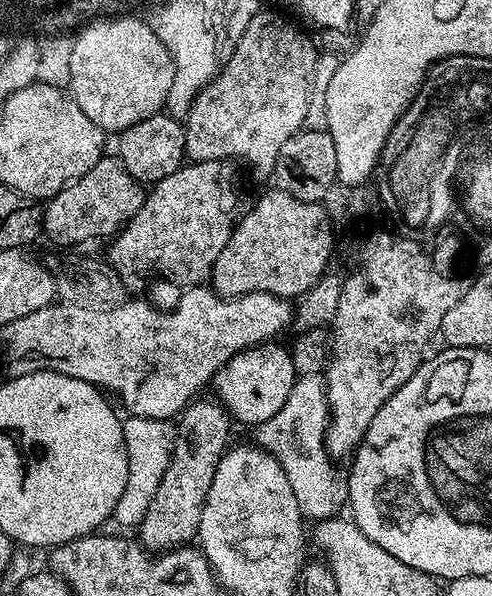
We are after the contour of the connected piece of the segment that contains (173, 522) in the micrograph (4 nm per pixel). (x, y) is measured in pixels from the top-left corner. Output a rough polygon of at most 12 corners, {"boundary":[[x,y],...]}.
{"boundary":[[190,401],[143,515],[146,550],[188,546],[228,448],[231,418]]}

